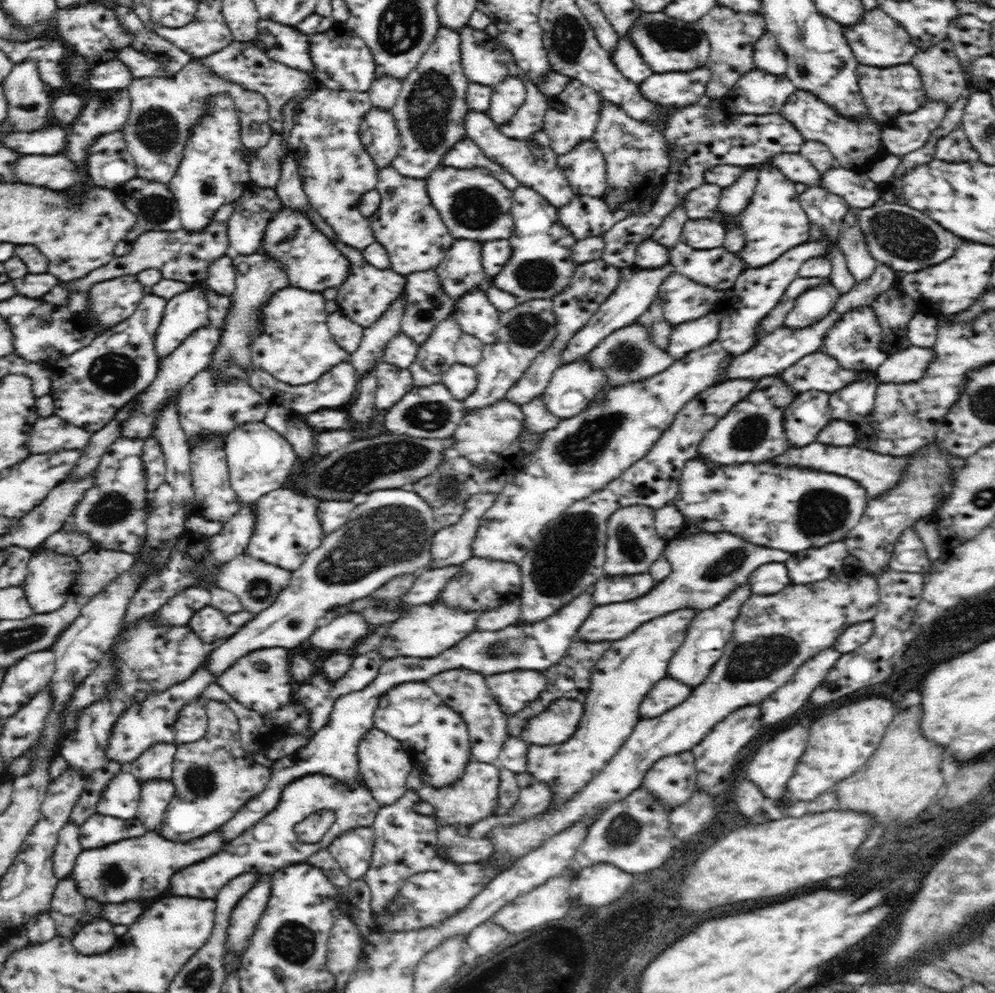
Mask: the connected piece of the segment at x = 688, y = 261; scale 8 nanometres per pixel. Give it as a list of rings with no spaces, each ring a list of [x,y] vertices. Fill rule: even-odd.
[[[676,244],[669,250],[670,262],[678,274],[684,274],[710,288],[732,288],[738,274],[748,268],[746,262],[726,248],[694,250],[686,244]]]

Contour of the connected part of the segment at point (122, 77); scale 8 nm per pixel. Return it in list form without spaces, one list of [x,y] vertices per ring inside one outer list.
[[[108,58],[98,63],[88,76],[89,87],[99,91],[127,88],[134,76],[128,66],[118,58]]]

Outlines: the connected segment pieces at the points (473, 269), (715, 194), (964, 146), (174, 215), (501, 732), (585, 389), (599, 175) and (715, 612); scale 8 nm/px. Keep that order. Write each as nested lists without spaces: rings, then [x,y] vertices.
[[[456,239],[435,268],[440,288],[454,301],[486,280],[480,264],[480,244]]]
[[[704,183],[688,192],[683,202],[688,218],[714,218],[722,189],[716,184]]]
[[[954,130],[950,135],[944,136],[936,143],[935,156],[938,160],[948,163],[976,162],[977,152],[972,148],[964,130]]]
[[[132,180],[121,186],[120,197],[124,198],[126,208],[136,215],[136,226],[124,238],[126,246],[132,247],[148,230],[174,232],[182,228],[178,201],[168,184]]]
[[[458,668],[435,674],[426,682],[443,699],[445,705],[460,714],[468,729],[472,757],[483,763],[495,763],[508,737],[508,716],[501,712],[498,703],[491,696],[485,676],[472,670]]]
[[[580,358],[558,366],[541,397],[554,416],[568,419],[586,410],[604,384],[605,374]]]
[[[594,140],[585,141],[574,150],[557,155],[557,166],[568,179],[575,195],[602,199],[609,184],[604,155],[595,143]]]
[[[744,584],[732,592],[732,596],[710,610],[697,612],[696,620],[692,620],[692,628],[686,632],[684,644],[676,650],[676,656],[672,656],[672,664],[668,664],[668,677],[672,677],[692,688],[702,684],[712,666],[720,660],[723,655],[725,644],[732,640],[734,622],[740,615],[741,606],[752,596],[750,586]]]

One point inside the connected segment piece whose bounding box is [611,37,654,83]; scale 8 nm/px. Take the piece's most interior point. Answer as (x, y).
(625, 56)

